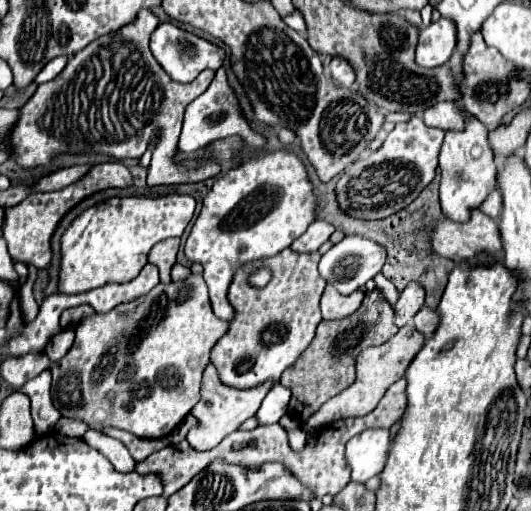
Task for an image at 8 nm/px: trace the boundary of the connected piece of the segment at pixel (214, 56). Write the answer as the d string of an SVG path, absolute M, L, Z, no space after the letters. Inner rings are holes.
M161 23L153 35L151 35L151 53L153 57L157 59L157 63L165 69L165 73L179 81L179 83L191 83L203 69L213 69L217 71L225 59L225 51L219 49L217 45L193 35L193 33L187 33L179 27L175 27L173 23Z

